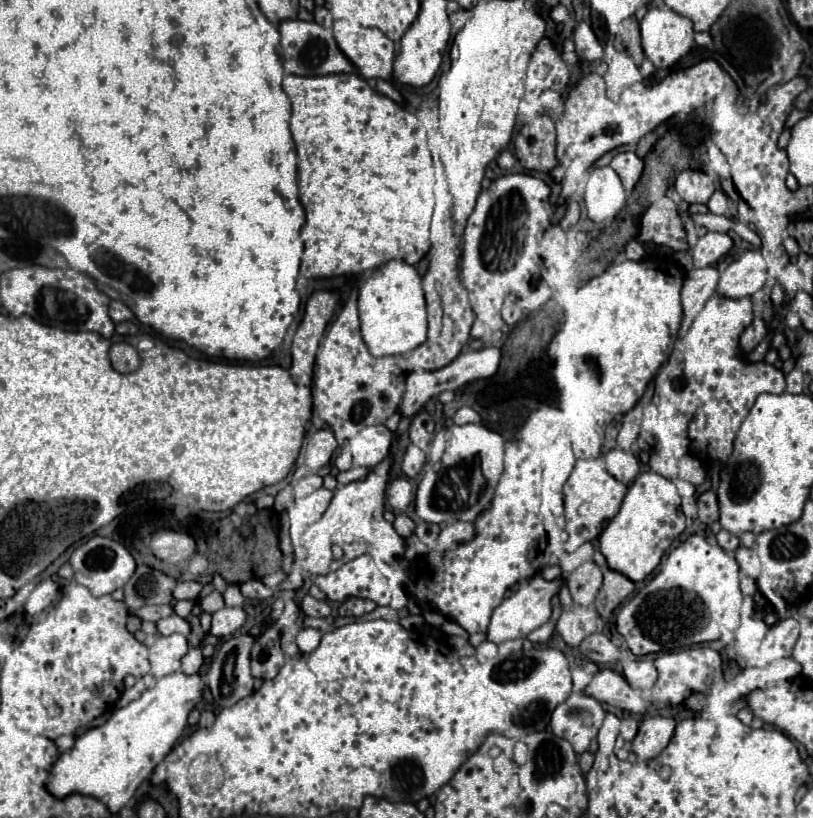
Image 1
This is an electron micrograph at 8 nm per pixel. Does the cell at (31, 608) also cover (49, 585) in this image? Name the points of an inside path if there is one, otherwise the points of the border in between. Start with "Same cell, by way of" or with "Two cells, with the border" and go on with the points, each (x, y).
Same cell, by way of (37, 596)

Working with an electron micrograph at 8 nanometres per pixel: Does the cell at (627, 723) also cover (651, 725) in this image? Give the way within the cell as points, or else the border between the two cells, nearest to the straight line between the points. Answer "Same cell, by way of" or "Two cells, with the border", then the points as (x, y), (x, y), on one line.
Two cells, with the border (629, 745), (631, 741), (636, 737), (636, 734), (638, 733), (640, 718)

